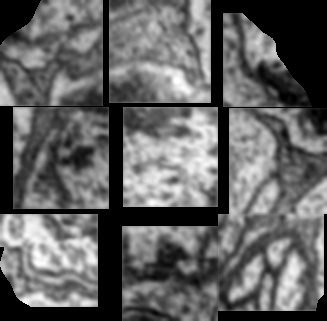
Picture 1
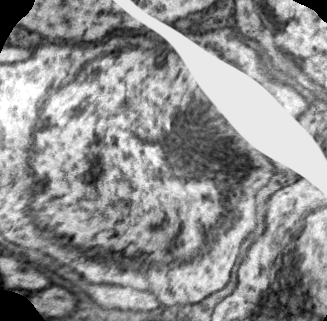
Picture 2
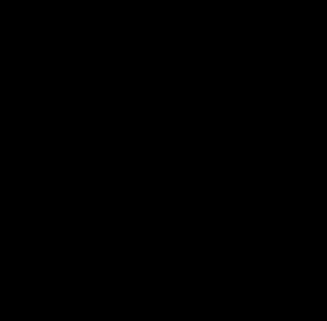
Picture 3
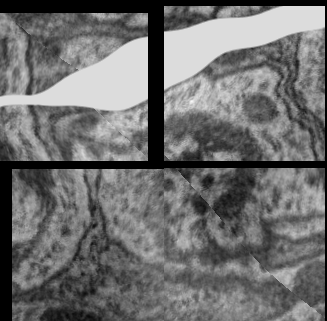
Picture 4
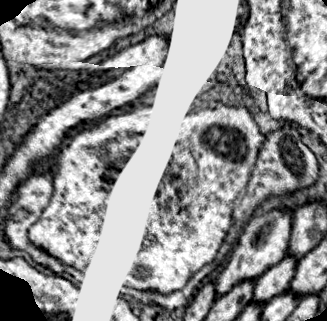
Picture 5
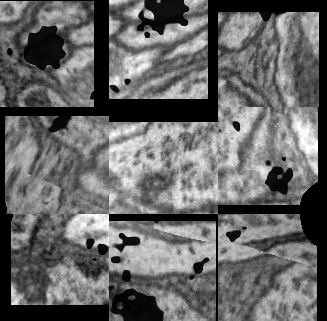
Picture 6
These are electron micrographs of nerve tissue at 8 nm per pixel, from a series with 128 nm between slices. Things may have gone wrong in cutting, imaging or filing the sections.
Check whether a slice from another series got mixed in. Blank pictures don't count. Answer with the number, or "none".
none

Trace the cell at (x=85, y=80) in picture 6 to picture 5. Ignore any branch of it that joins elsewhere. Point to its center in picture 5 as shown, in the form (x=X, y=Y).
(x=261, y=246)

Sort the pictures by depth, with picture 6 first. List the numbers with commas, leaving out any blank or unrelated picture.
6, 5, 4, 1, 2

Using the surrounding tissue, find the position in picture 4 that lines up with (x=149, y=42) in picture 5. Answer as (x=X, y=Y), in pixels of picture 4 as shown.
(x=121, y=298)

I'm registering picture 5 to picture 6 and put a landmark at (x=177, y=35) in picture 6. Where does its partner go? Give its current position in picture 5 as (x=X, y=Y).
(x=230, y=288)

